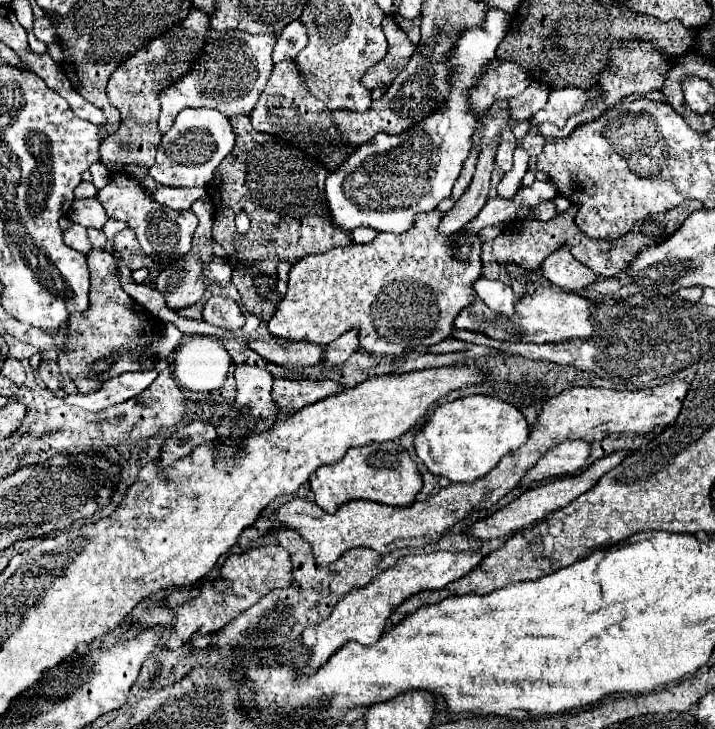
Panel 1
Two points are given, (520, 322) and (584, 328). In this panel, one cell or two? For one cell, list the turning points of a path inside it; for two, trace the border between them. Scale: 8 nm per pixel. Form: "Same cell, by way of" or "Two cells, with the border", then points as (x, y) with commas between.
Same cell, by way of (552, 326)

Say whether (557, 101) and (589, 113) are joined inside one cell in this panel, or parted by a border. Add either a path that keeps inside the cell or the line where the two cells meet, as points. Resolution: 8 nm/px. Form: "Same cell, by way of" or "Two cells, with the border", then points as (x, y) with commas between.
Two cells, with the border (539, 125), (549, 124), (562, 129), (570, 116), (583, 112), (587, 107), (591, 107), (591, 105), (603, 99), (603, 90), (597, 83)

